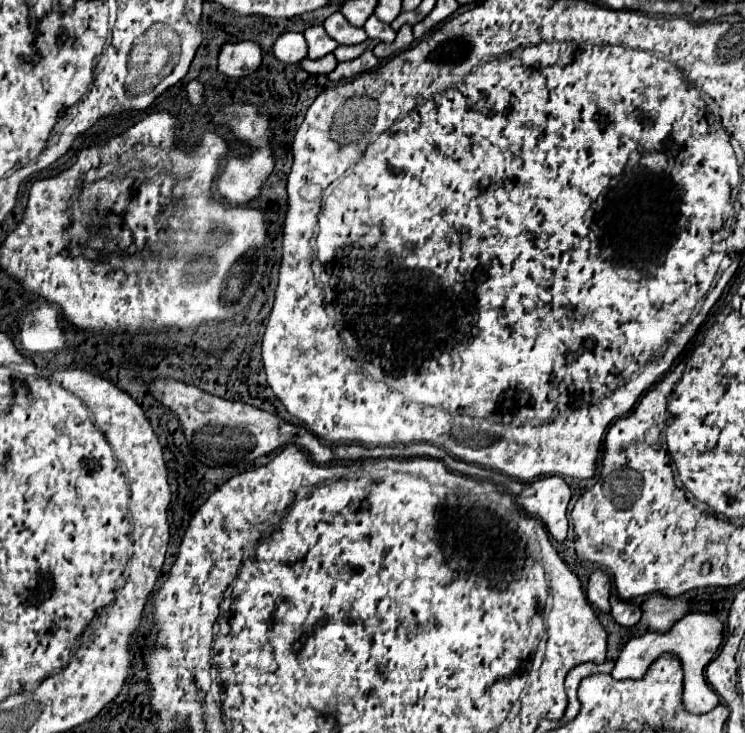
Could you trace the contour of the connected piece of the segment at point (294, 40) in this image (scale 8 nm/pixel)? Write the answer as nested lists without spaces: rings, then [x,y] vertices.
[[[285,32],[273,44],[273,54],[285,64],[297,64],[307,56],[307,42],[303,34]]]

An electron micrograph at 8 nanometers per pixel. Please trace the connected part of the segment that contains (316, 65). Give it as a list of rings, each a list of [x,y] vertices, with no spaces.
[[[327,54],[327,56],[319,58],[319,60],[309,60],[309,58],[305,58],[305,60],[301,62],[301,68],[303,68],[305,72],[309,72],[309,74],[329,74],[329,72],[335,70],[335,66],[337,66],[337,60],[335,60],[333,54]]]

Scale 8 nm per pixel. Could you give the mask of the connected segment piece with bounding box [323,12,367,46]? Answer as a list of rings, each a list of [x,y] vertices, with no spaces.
[[[335,12],[331,14],[325,22],[323,22],[323,28],[327,30],[327,34],[339,42],[339,44],[345,44],[345,46],[351,46],[351,44],[361,44],[367,40],[367,34],[363,28],[357,28],[357,26],[351,26],[341,12]]]

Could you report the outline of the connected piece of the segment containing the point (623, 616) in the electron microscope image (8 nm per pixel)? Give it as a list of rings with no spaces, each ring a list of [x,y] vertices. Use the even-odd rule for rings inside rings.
[[[611,596],[611,616],[615,618],[617,624],[629,628],[629,626],[635,626],[639,622],[641,610],[633,602],[621,600],[619,596]]]

